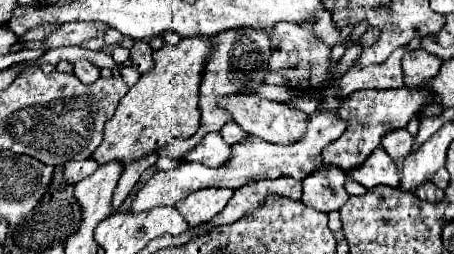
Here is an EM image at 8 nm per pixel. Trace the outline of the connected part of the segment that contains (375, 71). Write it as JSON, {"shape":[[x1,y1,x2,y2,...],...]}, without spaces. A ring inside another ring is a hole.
{"shape":[[414,38,409,44,394,50,384,64,368,66,368,68,352,68,338,82,338,96,350,96,356,90,364,88,400,88,404,86,402,74,402,56,406,50,420,47,420,39]]}

